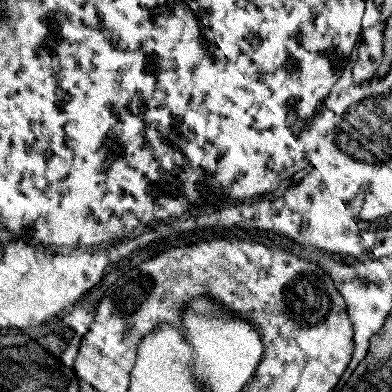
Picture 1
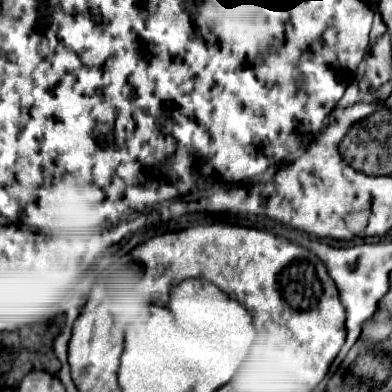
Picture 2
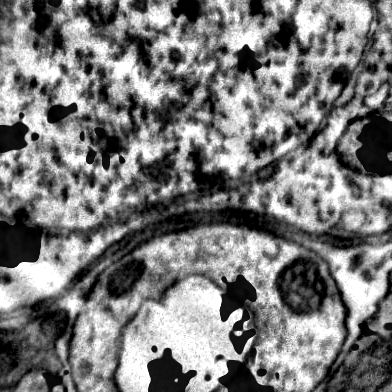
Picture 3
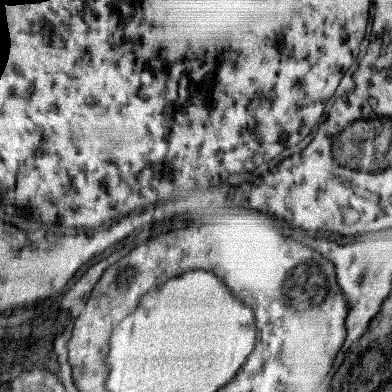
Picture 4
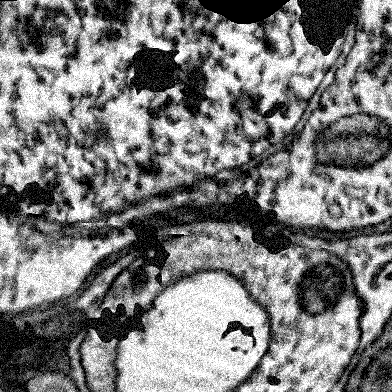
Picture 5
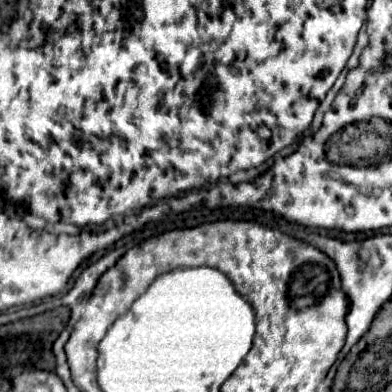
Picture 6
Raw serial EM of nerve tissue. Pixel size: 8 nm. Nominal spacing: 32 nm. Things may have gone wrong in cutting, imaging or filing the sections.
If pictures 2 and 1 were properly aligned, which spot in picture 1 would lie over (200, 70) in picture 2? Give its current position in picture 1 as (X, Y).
(209, 85)

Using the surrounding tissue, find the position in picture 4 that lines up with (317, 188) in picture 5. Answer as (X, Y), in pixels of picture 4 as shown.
(331, 190)

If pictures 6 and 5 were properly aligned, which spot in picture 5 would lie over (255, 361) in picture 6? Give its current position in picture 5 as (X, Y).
(269, 363)

